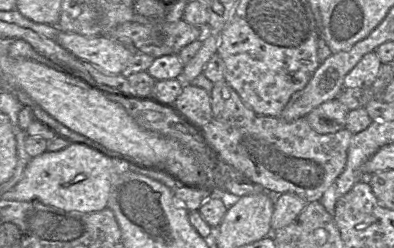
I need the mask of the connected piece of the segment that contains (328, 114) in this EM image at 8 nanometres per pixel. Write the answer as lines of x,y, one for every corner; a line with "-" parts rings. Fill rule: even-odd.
334,99
313,109
306,119
317,133
330,134
345,128
348,113
349,110
338,99

